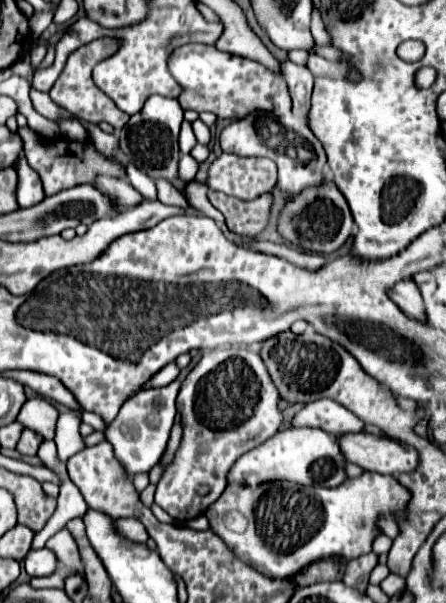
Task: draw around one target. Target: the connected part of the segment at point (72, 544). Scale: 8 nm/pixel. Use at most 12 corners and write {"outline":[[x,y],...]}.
{"outline":[[66,529],[50,537],[46,547],[74,575],[84,575],[76,541]]}

